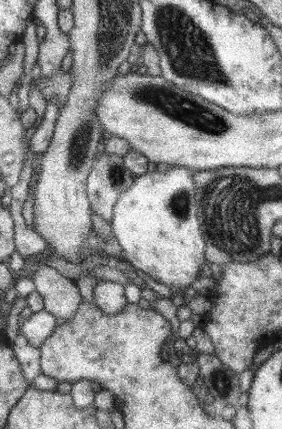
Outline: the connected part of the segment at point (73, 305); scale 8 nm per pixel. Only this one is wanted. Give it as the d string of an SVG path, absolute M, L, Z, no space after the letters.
M45 263L40 264L32 279L36 291L42 296L44 311L64 320L75 316L81 304L81 296L74 280Z

